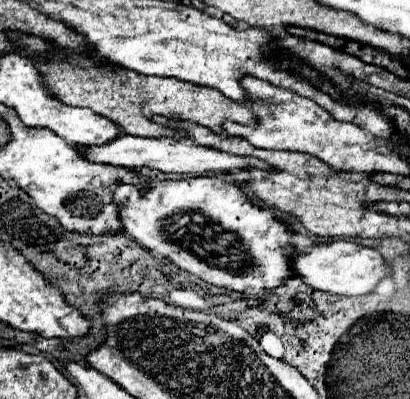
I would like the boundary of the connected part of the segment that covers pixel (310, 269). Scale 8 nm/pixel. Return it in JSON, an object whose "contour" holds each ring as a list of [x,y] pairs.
{"contour":[[[335,240],[329,244],[313,244],[309,252],[293,256],[293,272],[311,288],[343,294],[343,296],[359,296],[375,290],[377,282],[389,276],[387,266],[381,254],[373,248],[359,246],[349,240]]]}

